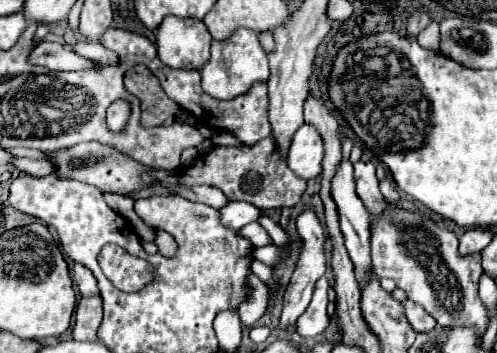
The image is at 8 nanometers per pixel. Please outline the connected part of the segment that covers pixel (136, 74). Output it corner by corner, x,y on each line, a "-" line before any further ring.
135,65
125,73
125,89
141,101
143,127
163,125
165,119
171,119
179,111
179,105
167,99
157,77
143,65

